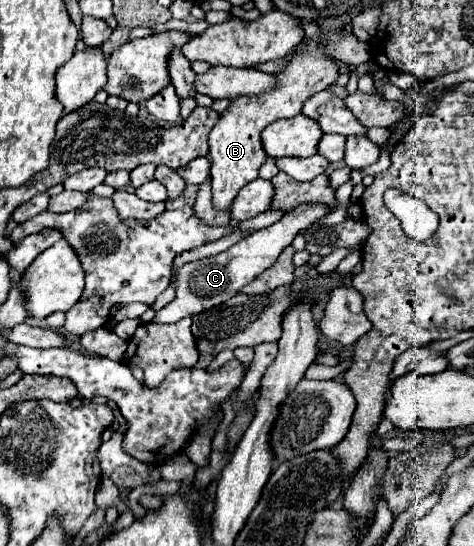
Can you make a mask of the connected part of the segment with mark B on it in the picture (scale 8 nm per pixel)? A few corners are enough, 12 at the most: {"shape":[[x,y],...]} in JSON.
{"shape":[[304,38],[278,88],[234,98],[210,132],[212,206],[230,212],[266,162],[262,130],[339,74]]}

